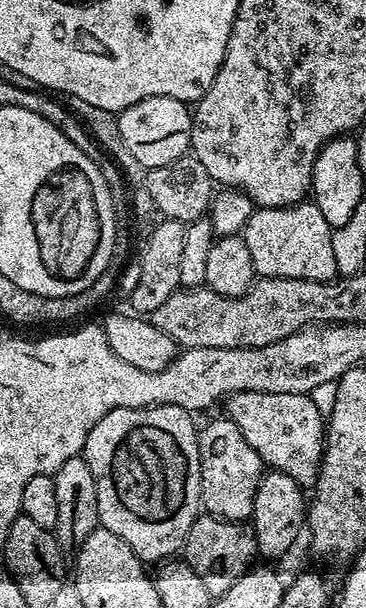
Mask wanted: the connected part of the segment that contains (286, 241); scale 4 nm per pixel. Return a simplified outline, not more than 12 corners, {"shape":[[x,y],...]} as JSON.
{"shape":[[314,201],[256,209],[241,237],[261,278],[332,281]]}

